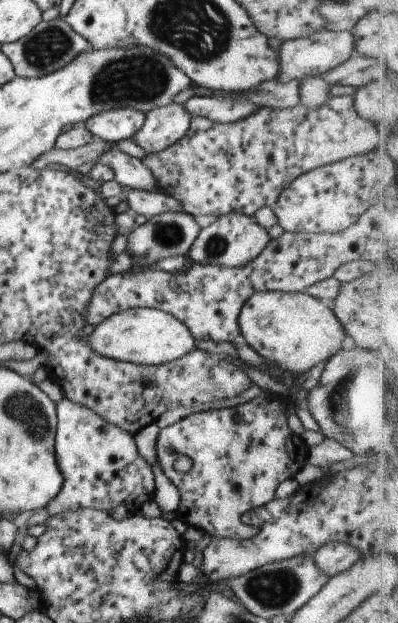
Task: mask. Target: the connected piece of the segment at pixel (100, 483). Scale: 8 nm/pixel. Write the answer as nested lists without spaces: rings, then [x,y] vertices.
[[[63,397],[56,405],[56,460],[64,476],[64,486],[46,510],[51,515],[92,508],[98,511],[114,510],[120,504],[132,514],[140,514],[140,506],[154,500],[156,476],[152,466],[140,456],[135,434],[114,424],[108,424],[88,406],[76,404]]]

